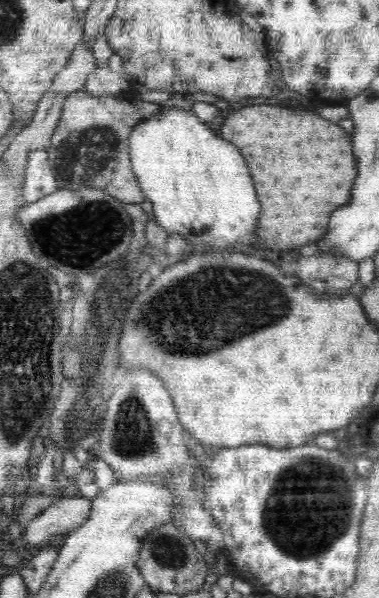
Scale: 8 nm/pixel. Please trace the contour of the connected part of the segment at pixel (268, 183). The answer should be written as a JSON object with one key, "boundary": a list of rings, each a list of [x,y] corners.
{"boundary":[[[261,104],[229,112],[218,134],[237,146],[249,164],[261,204],[259,226],[255,230],[257,244],[289,250],[327,234],[329,216],[335,208],[349,202],[349,190],[357,174],[351,156],[351,136],[341,126],[317,114],[293,114],[287,108]]]}

